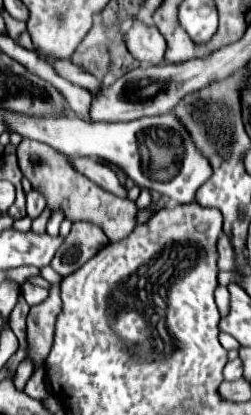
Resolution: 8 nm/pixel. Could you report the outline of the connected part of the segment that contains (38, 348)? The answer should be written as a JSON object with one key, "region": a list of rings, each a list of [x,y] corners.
{"region":[[[60,283],[50,285],[50,297],[32,307],[28,315],[28,345],[30,353],[28,357],[34,361],[36,367],[42,367],[50,349],[52,349],[52,339],[54,339],[54,323],[58,313],[62,311],[62,301],[60,301]]]}

